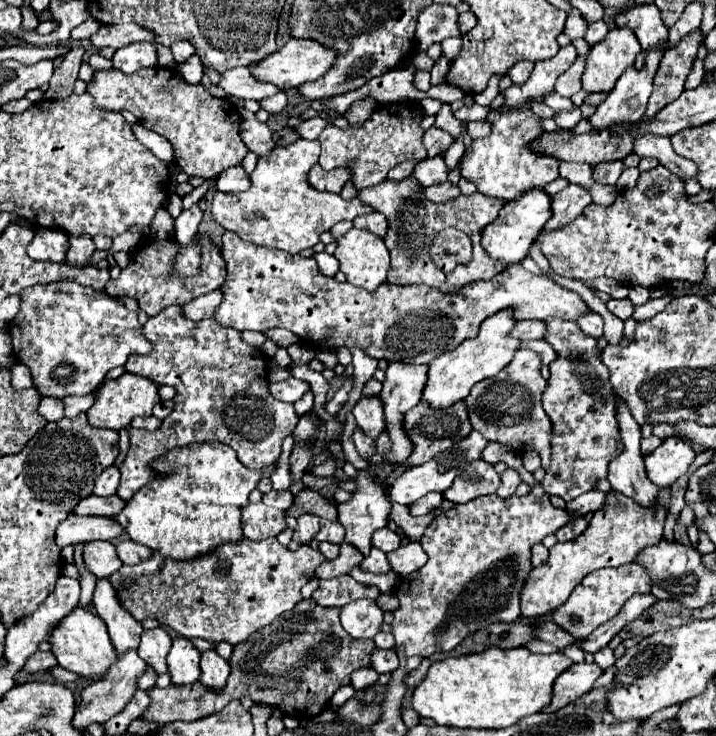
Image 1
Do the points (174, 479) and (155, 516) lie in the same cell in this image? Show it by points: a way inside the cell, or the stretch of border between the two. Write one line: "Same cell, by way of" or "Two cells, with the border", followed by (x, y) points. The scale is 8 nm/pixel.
Same cell, by way of (157, 508)

